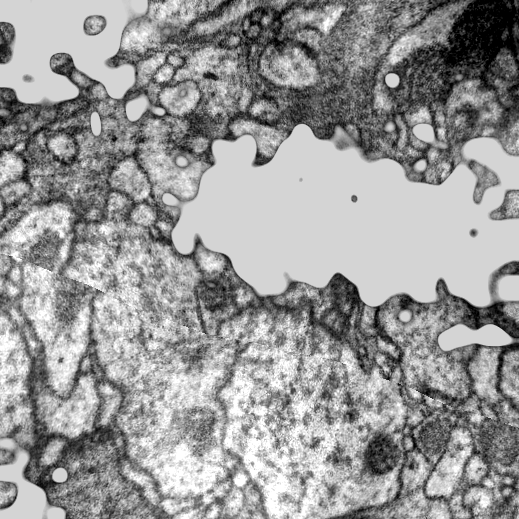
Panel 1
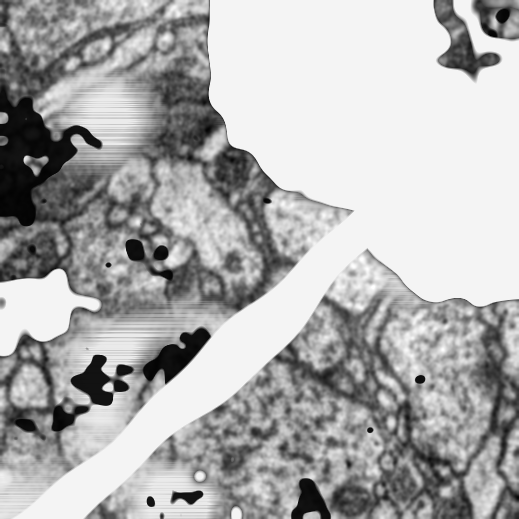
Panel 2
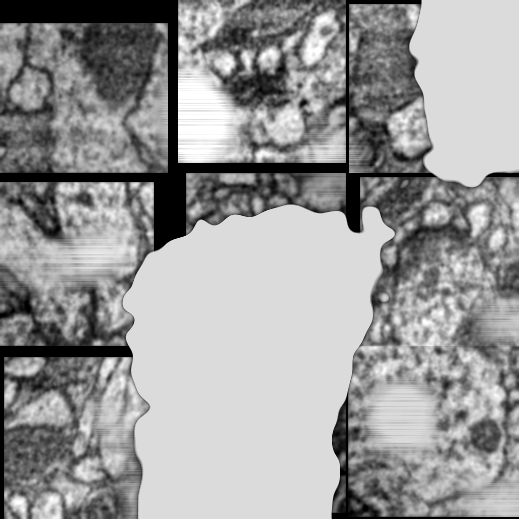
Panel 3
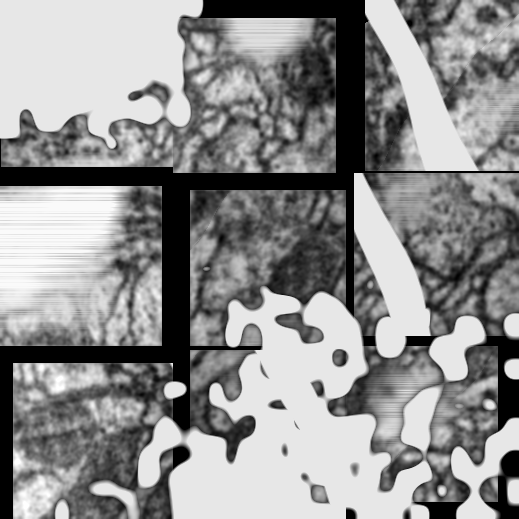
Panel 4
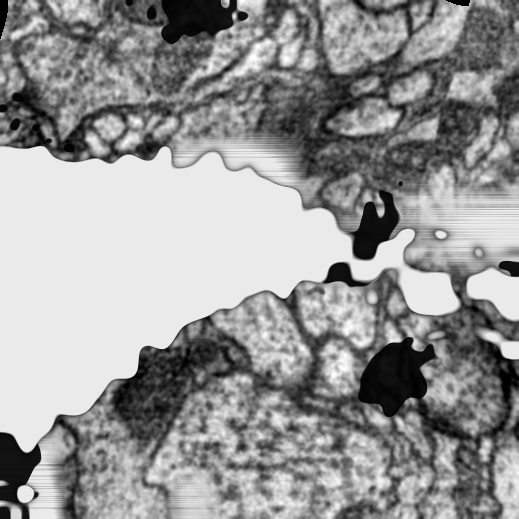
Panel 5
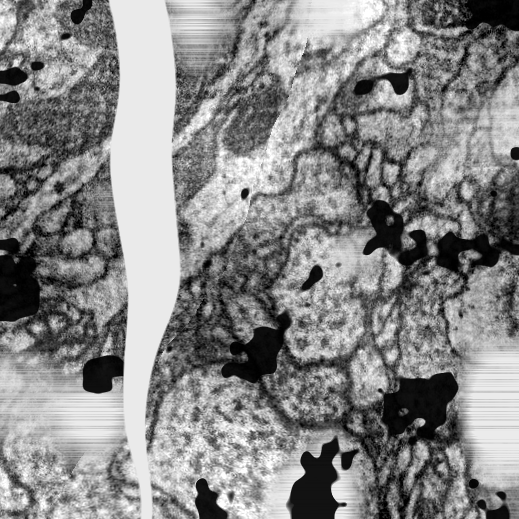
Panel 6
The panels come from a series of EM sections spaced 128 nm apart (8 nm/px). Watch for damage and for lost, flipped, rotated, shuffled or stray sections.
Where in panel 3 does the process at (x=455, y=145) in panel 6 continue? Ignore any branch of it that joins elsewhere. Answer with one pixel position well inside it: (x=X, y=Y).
(x=113, y=399)

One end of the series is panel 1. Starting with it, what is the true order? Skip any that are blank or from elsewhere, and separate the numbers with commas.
1, 2, 5, 3, 4, 6

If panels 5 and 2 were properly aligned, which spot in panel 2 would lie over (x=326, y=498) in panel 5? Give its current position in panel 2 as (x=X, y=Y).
(x=327, y=482)

